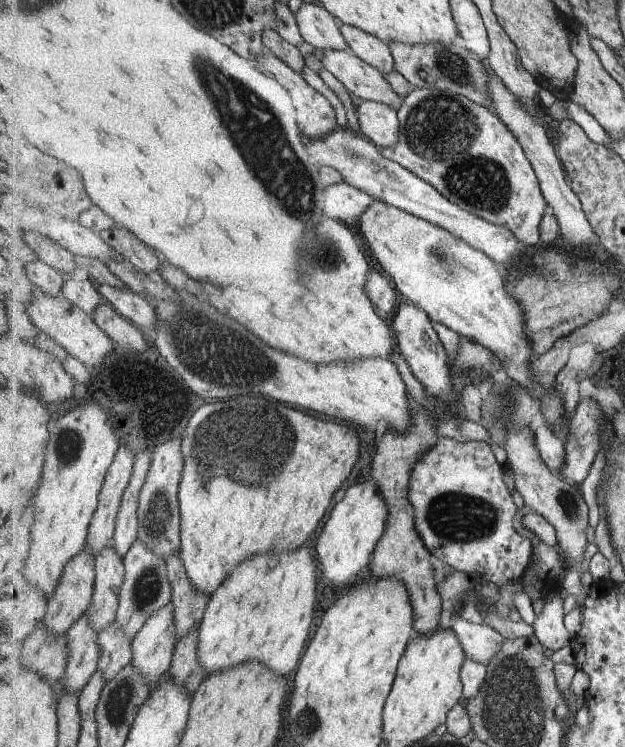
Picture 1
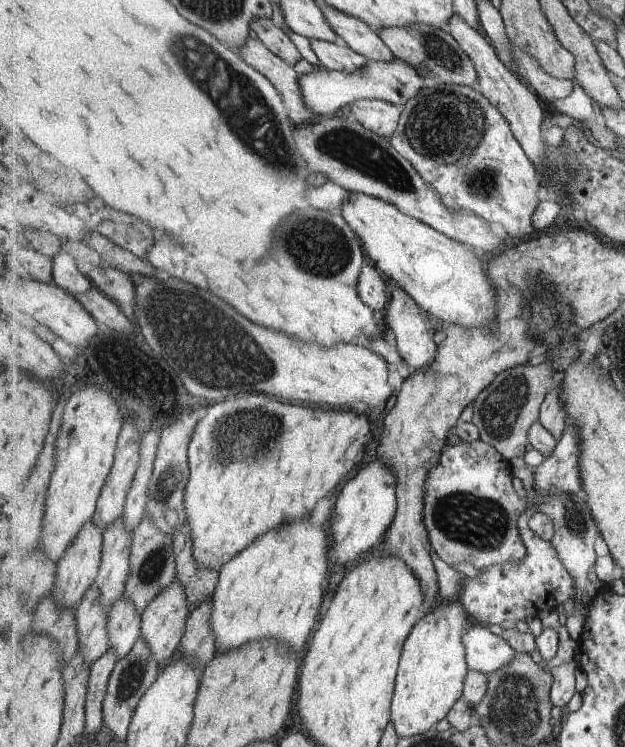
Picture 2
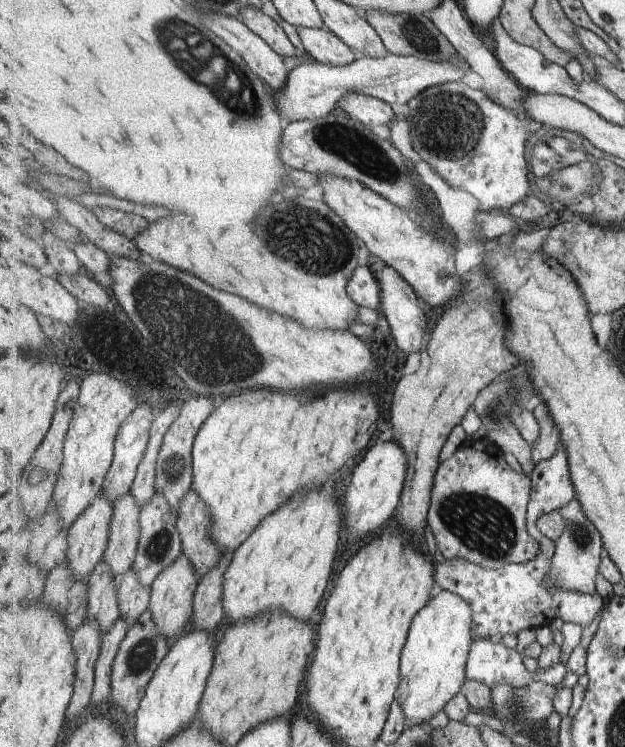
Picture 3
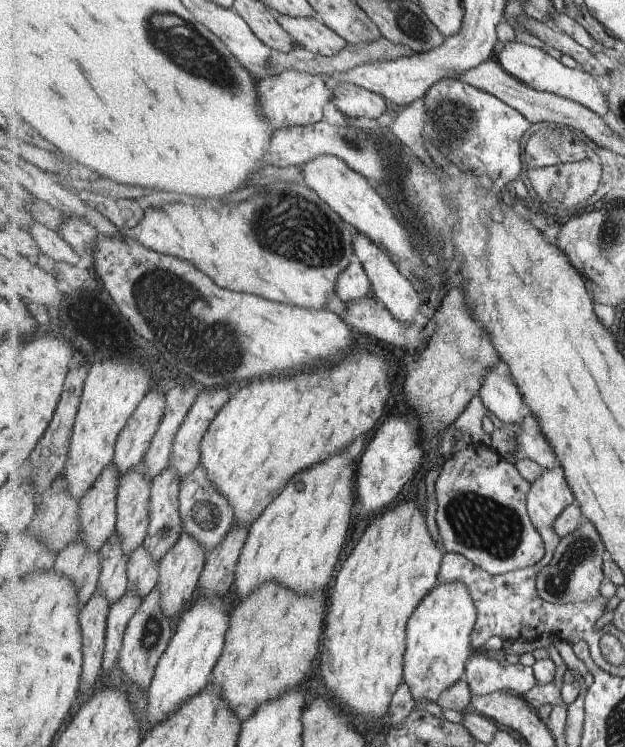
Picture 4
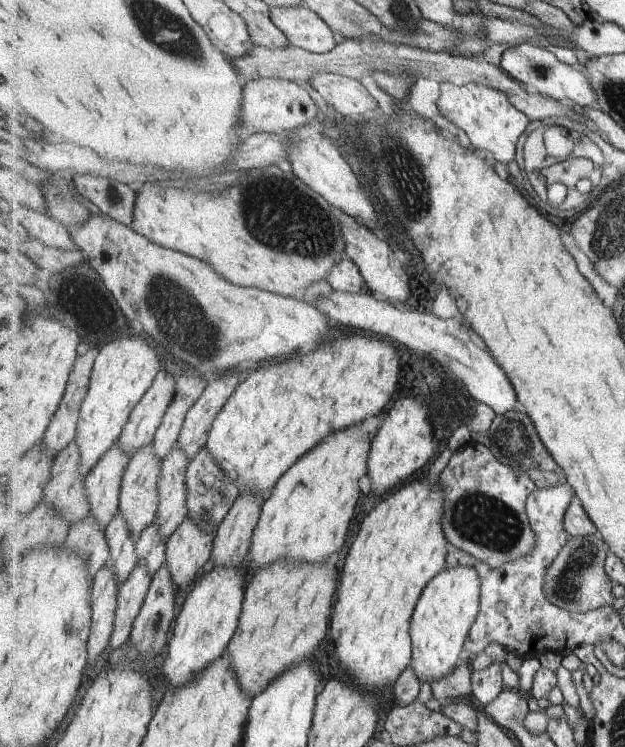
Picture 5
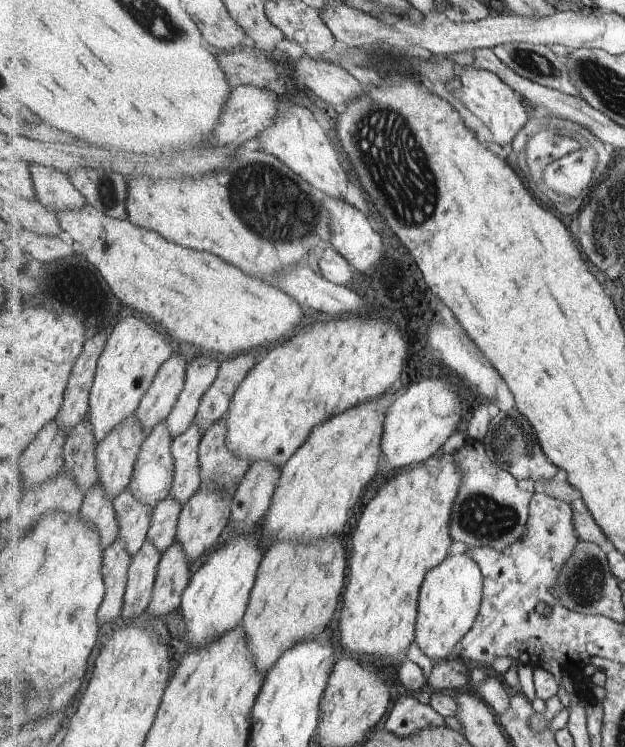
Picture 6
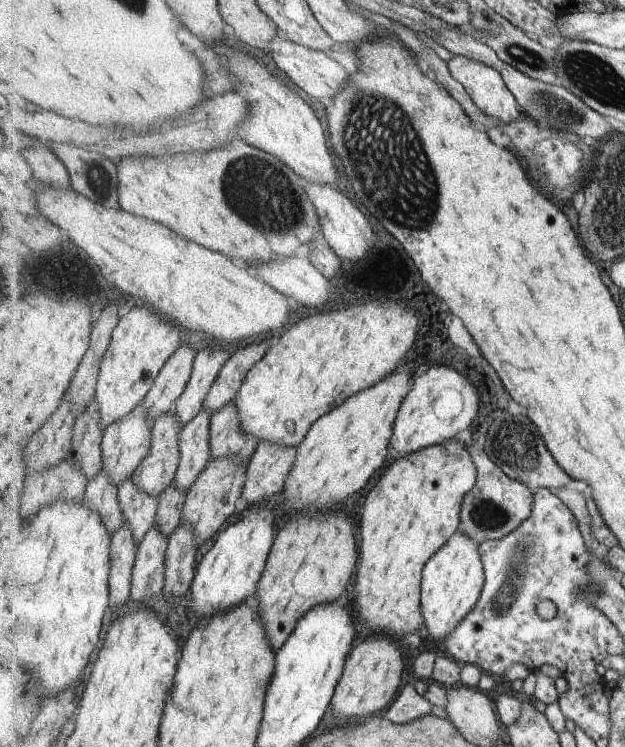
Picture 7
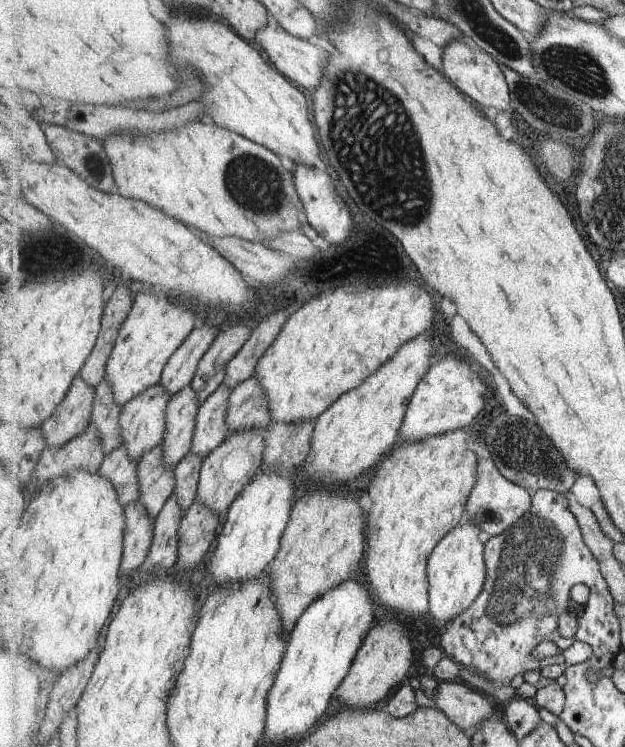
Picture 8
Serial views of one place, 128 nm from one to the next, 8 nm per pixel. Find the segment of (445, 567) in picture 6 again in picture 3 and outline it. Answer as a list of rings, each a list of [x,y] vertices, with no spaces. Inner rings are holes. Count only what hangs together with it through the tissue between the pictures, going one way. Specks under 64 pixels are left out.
[[[437,590],[429,604],[413,619],[400,662],[401,686],[397,698],[405,712],[407,727],[429,722],[462,690],[473,641],[473,610],[461,595]]]

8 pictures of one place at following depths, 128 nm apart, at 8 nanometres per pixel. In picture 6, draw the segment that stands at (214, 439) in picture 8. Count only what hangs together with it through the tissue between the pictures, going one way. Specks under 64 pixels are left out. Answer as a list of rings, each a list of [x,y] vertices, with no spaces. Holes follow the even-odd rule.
[[[193,422],[181,436],[177,436],[173,441],[176,473],[169,497],[179,500],[183,505],[187,504],[189,498],[202,486],[199,449],[204,436],[205,430],[201,430],[201,426]]]

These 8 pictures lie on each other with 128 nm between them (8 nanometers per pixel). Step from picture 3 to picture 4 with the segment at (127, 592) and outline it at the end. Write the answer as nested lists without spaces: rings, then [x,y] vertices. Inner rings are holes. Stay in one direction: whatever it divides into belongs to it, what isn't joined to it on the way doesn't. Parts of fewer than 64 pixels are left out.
[[[144,545],[139,546],[135,552],[130,555],[130,561],[127,565],[127,574],[129,574],[128,588],[137,588],[137,592],[143,597],[149,596],[153,588],[158,586],[159,576],[161,576],[160,562],[157,562]]]

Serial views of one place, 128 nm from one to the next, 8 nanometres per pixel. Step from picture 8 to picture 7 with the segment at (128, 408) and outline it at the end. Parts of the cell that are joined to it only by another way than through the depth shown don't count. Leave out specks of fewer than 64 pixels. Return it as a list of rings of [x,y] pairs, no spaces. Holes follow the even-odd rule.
[[[143,404],[137,406],[132,412],[125,414],[123,418],[119,418],[113,424],[109,424],[104,430],[102,444],[104,447],[103,469],[111,474],[111,482],[113,484],[121,485],[125,479],[132,476],[151,452],[153,427],[156,424],[156,420],[148,418],[145,408]]]

